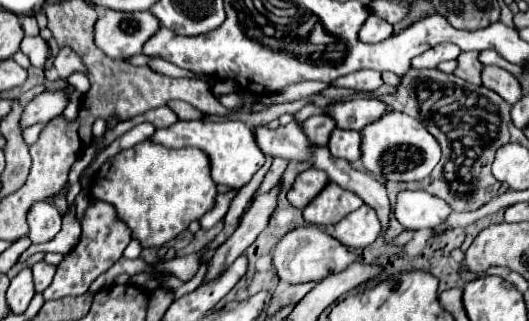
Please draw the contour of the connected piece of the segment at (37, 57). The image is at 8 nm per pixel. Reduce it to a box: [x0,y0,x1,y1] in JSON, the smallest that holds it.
[20,36,50,68]

